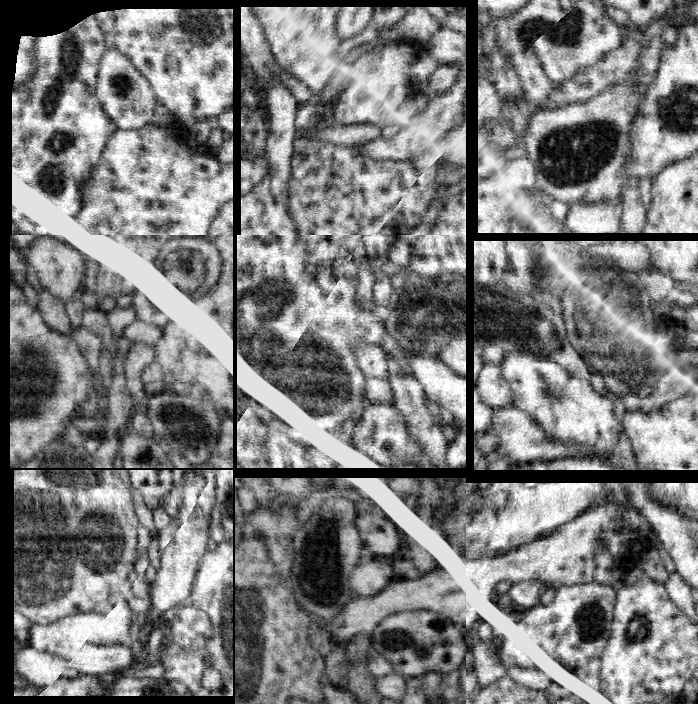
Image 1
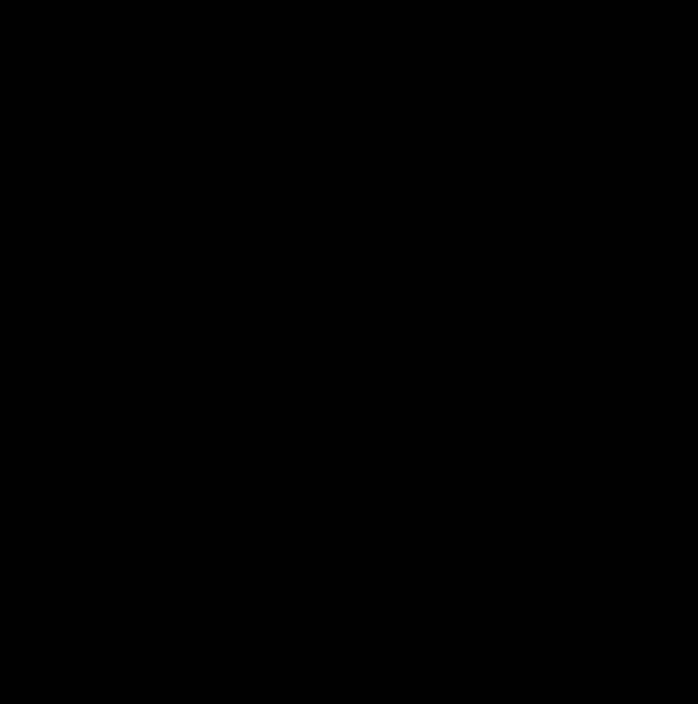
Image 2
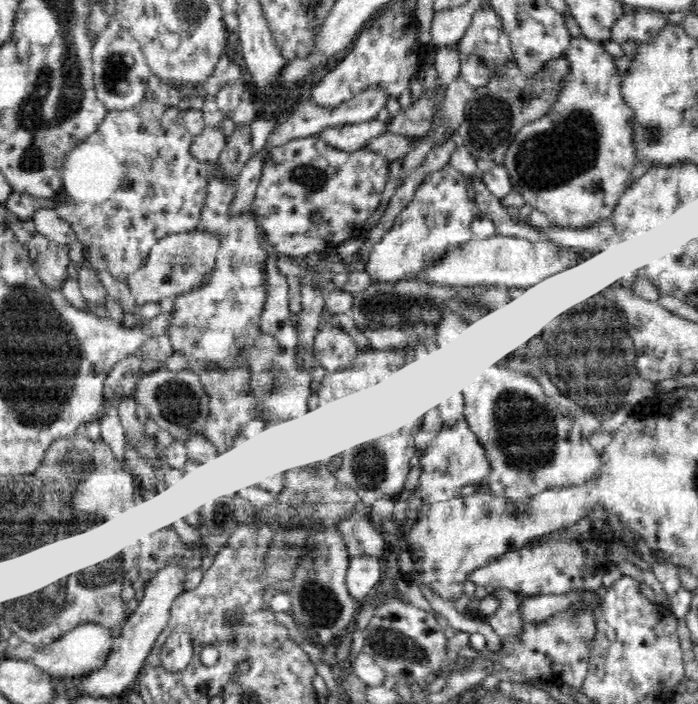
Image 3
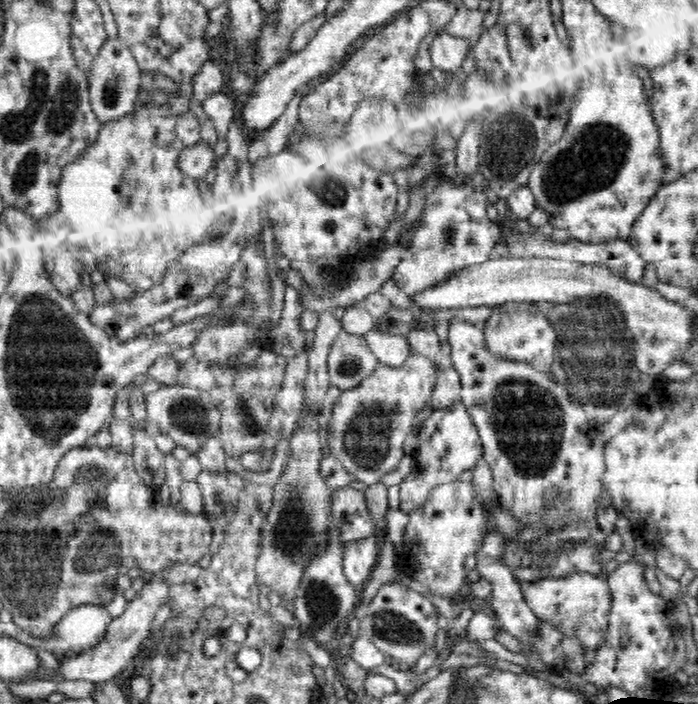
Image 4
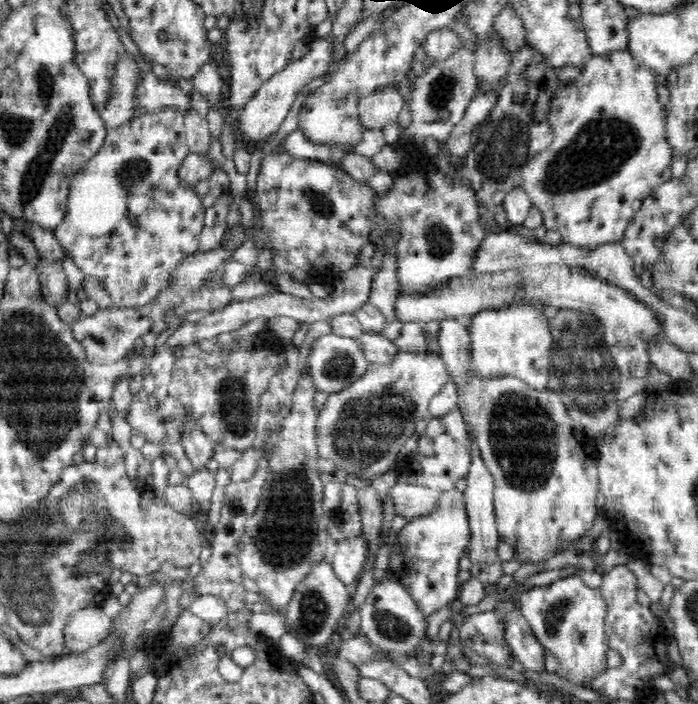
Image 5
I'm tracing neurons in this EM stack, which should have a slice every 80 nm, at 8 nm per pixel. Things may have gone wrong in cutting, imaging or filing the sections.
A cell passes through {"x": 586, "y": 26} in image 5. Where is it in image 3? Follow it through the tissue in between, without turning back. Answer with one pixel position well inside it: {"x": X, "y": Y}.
{"x": 594, "y": 10}

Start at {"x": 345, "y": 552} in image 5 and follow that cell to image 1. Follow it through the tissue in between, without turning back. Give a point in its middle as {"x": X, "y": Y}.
{"x": 371, "y": 577}

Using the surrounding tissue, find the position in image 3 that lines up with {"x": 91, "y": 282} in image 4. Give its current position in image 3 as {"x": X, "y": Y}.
{"x": 74, "y": 269}

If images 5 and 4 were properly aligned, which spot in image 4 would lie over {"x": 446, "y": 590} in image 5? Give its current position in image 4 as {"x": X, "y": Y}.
{"x": 447, "y": 587}

